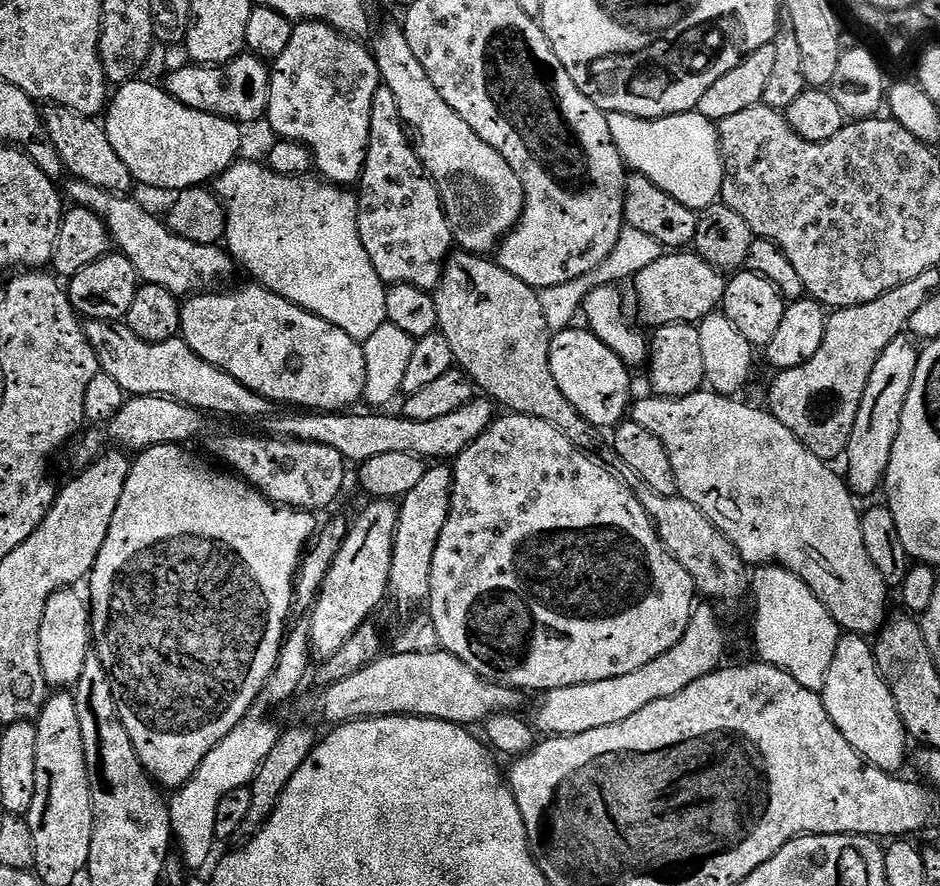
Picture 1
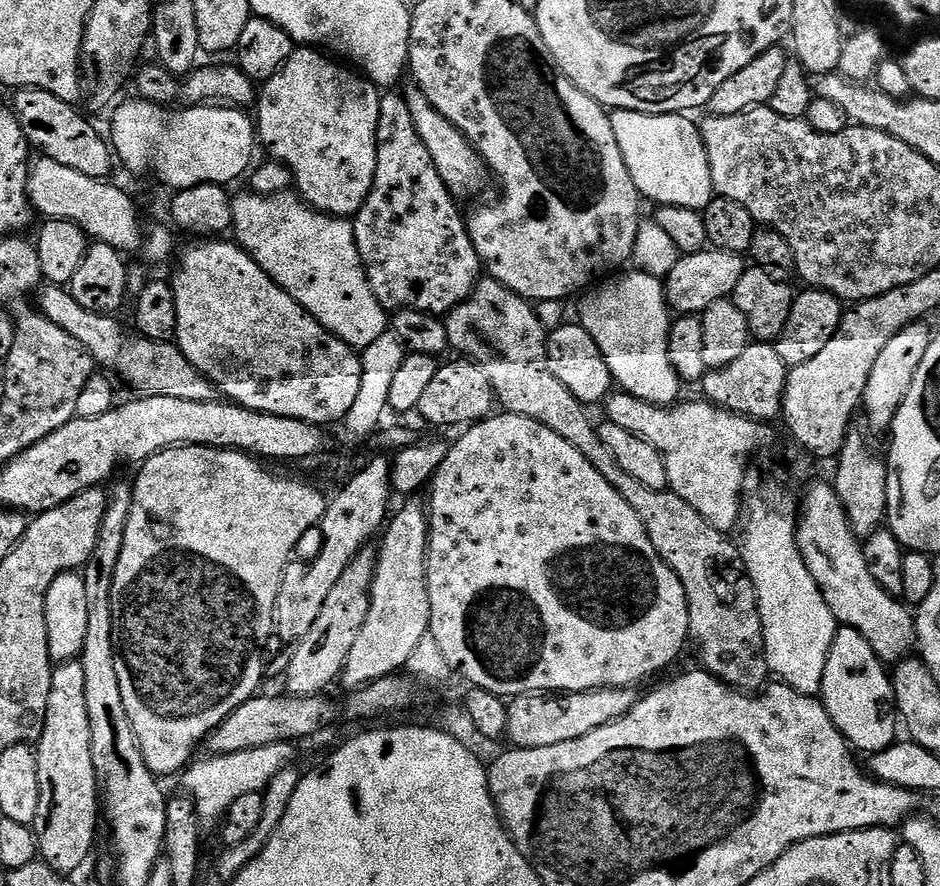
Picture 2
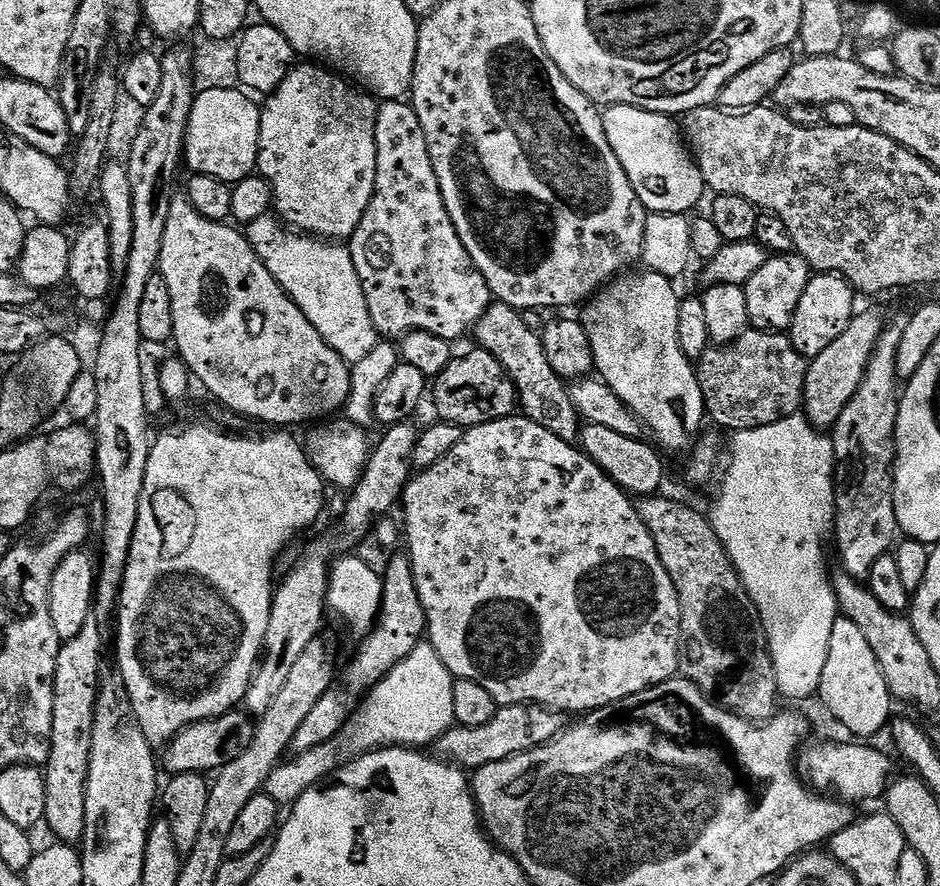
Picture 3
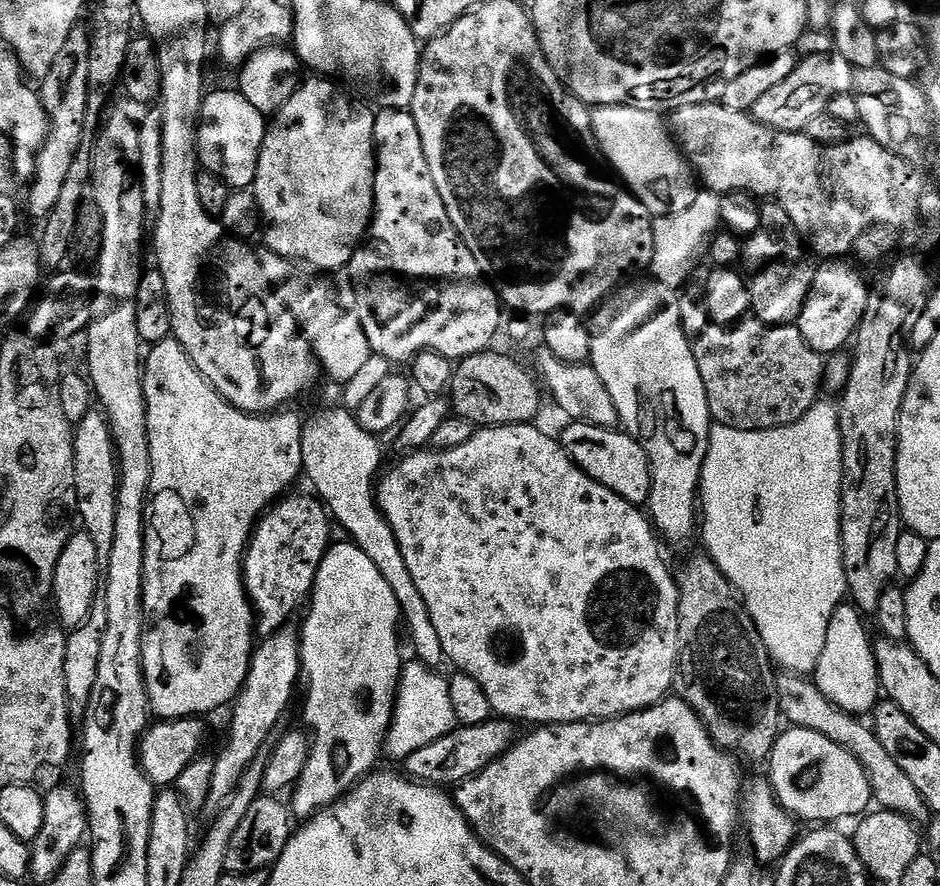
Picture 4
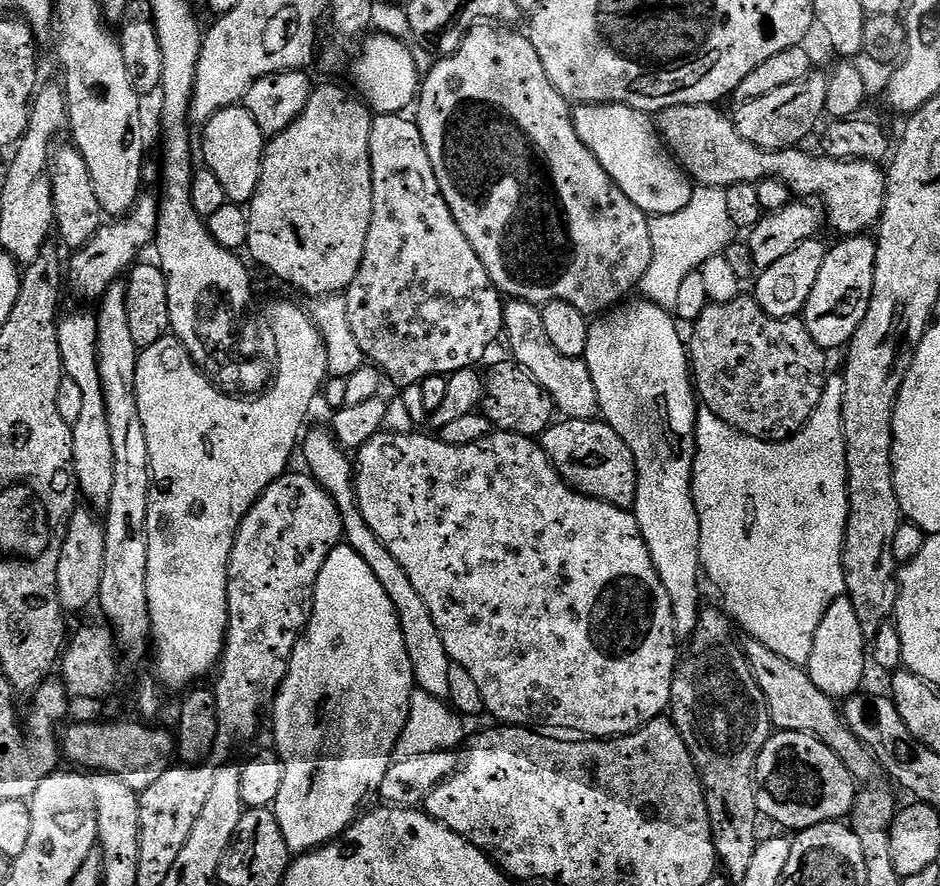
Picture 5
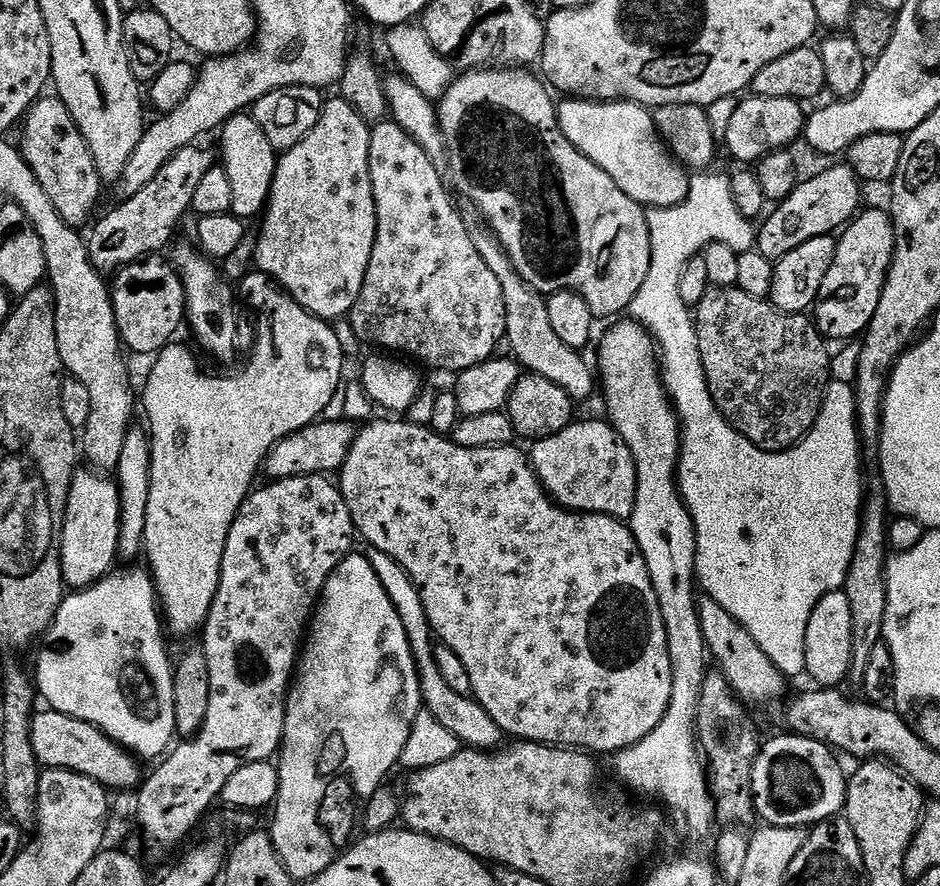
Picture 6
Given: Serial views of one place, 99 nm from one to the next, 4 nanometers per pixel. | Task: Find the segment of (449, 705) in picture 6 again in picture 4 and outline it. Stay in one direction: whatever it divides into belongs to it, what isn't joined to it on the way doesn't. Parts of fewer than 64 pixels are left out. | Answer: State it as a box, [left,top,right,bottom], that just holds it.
[300,406,445,669]

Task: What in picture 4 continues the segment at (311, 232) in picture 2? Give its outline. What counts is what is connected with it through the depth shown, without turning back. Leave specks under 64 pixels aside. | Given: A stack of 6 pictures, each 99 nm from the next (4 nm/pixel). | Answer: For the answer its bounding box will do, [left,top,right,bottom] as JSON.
[259,250,373,382]

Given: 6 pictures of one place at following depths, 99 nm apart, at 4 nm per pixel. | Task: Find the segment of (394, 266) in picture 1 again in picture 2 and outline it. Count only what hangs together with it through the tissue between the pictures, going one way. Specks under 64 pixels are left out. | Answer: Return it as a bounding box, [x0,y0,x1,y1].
[352,94,482,317]

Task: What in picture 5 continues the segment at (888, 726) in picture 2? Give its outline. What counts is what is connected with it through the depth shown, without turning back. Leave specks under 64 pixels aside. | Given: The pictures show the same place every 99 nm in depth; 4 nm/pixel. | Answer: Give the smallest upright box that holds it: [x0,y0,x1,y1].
[806,598,870,698]

